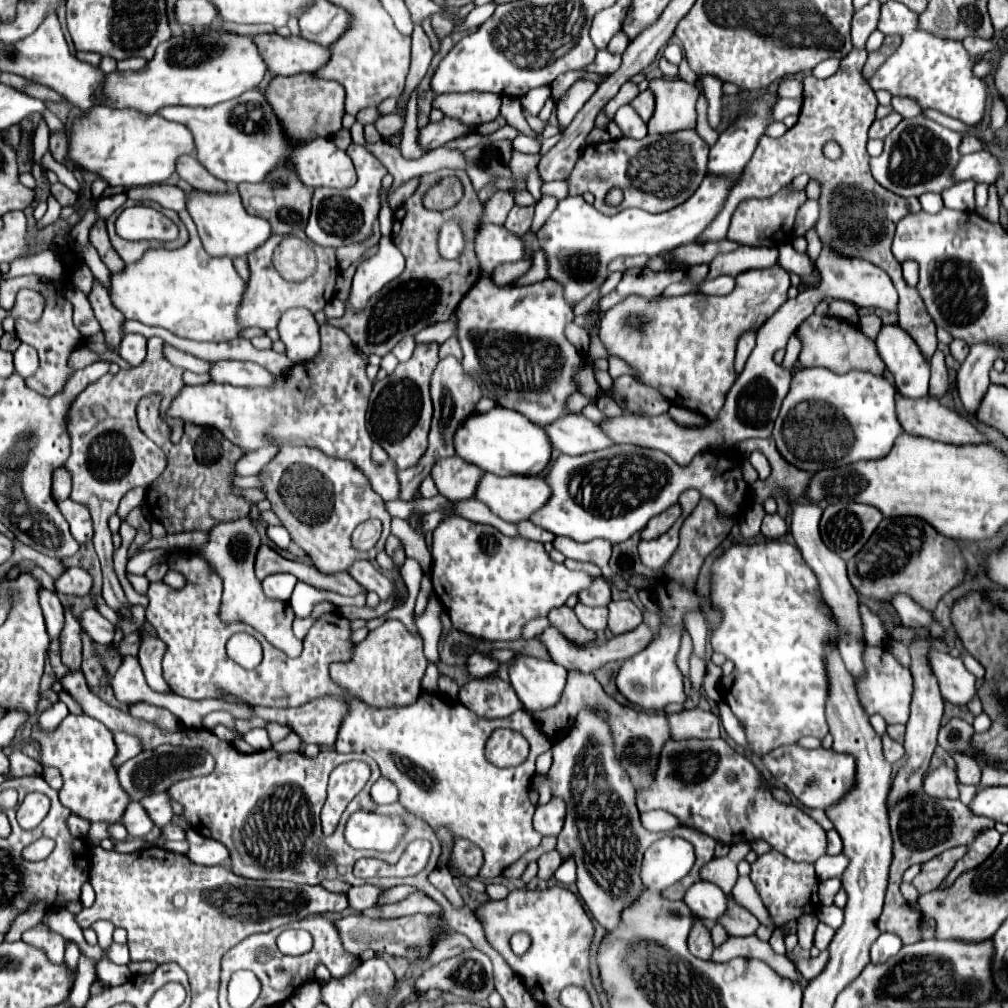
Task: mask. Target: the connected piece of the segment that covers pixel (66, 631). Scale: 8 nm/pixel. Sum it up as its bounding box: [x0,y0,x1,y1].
[61,610,81,670]

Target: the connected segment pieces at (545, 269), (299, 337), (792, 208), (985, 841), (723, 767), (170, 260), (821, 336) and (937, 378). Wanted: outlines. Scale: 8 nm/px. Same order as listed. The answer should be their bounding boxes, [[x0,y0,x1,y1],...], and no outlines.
[[515,250,549,286],[277,308,321,364],[727,186,807,248],[943,828,1001,884],[637,738,827,864],[111,210,247,342],[797,316,885,374],[929,350,949,400]]

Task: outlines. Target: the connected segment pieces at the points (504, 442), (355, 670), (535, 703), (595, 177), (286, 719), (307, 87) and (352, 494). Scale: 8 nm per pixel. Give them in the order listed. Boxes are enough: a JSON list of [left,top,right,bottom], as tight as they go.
[[455,406,551,476],[329,620,427,708],[509,656,567,712],[567,130,709,214],[253,696,351,746],[265,74,345,140],[259,446,391,572]]

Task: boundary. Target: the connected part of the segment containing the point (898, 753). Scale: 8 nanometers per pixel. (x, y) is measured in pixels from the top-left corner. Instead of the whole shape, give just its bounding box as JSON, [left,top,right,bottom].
[883,734,905,764]

